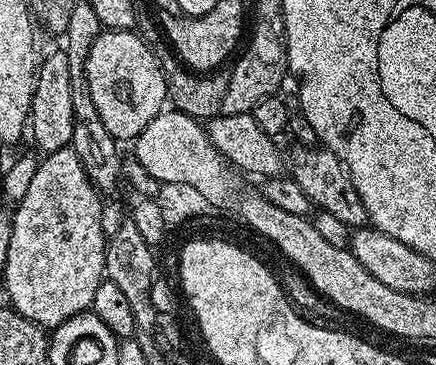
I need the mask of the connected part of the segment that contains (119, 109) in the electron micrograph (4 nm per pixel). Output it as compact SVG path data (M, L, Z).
M104 29L97 40L93 40L93 48L89 48L89 93L93 96L93 104L97 104L97 112L105 128L109 128L117 140L138 138L140 132L158 114L163 113L168 101L167 81L159 55L154 49L151 51L137 35L135 30Z

